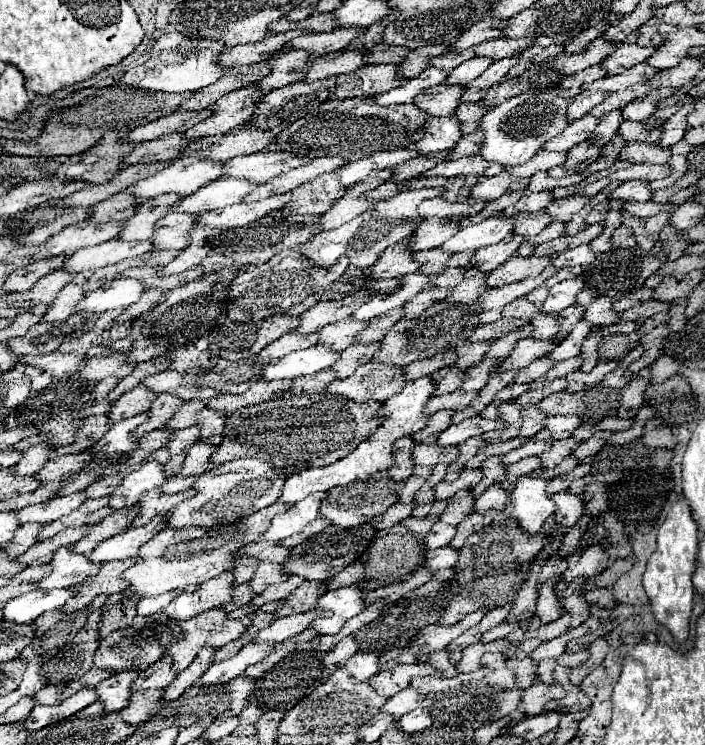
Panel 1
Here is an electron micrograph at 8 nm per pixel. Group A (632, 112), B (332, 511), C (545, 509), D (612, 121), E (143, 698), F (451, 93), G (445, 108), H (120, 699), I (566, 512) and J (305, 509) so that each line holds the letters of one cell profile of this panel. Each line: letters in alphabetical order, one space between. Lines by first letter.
A
B
C
D
E
F G
H
I
J

